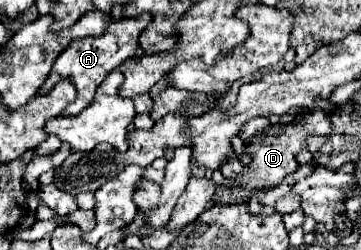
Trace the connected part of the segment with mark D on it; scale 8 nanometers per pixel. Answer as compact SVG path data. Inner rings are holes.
M333 105L333 109L329 111L321 111L321 109L311 109L307 111L304 116L297 115L293 123L287 123L287 125L271 125L265 133L261 135L255 135L251 139L251 145L247 149L247 153L253 155L253 161L251 165L245 165L245 173L241 177L243 185L241 187L235 187L233 191L225 193L223 197L217 199L217 203L245 203L249 201L251 193L257 191L257 189L269 189L269 187L275 187L279 185L287 175L295 173L297 171L297 155L299 151L305 147L307 143L307 137L309 135L321 135L321 137L329 137L331 131L333 131L333 123L331 123L331 117L339 113L339 107Z

